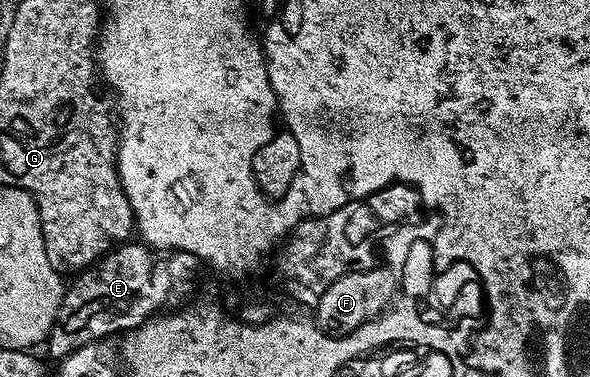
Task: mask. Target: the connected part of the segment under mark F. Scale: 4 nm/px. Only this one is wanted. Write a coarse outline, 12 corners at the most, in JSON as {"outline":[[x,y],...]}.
{"outline":[[402,268],[344,274],[323,291],[314,322],[350,335],[390,308]]}

